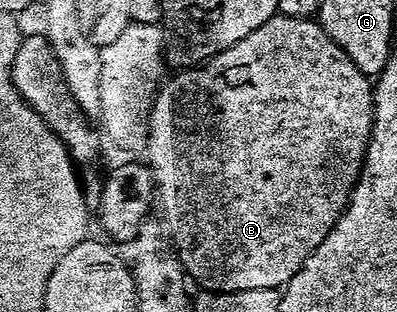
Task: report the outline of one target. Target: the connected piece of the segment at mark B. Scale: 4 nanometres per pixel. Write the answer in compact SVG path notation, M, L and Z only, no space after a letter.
M270 17L261 23L261 27L245 35L245 39L233 43L228 49L219 49L204 65L196 69L183 69L176 77L167 77L155 95L150 117L147 118L145 157L157 186L158 204L163 204L163 213L167 216L166 228L188 278L212 293L249 291L257 287L279 289L286 286L287 281L293 279L293 275L303 266L307 256L319 246L321 239L329 235L342 215L351 192L360 184L363 158L367 155L371 124L374 121L375 99L368 74L360 71L318 20L311 17Z

